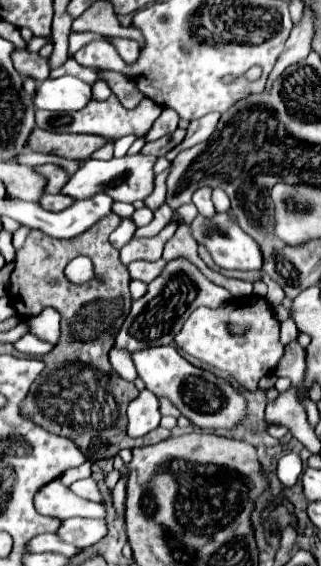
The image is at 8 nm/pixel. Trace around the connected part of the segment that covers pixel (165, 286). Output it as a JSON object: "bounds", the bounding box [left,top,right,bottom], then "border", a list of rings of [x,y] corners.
{"bounds":[115,257,233,351],"border":[[[185,257],[171,259],[161,271],[161,277],[151,281],[147,293],[141,299],[133,301],[129,315],[125,317],[125,323],[115,337],[115,349],[139,351],[149,347],[169,345],[173,343],[173,337],[181,331],[183,323],[197,307],[201,305],[221,307],[227,305],[231,299],[233,295],[225,287],[213,285],[191,261],[185,261]]]}

